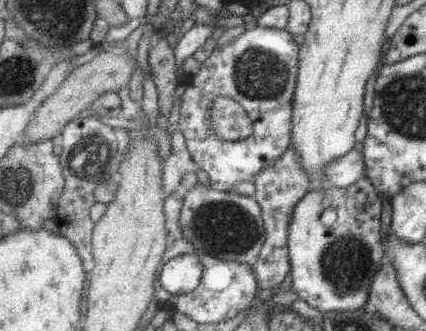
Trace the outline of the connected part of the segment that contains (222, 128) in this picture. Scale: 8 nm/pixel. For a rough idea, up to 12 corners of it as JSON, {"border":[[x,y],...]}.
{"border":[[216,96],[208,112],[215,137],[240,141],[252,119],[236,101]]}

